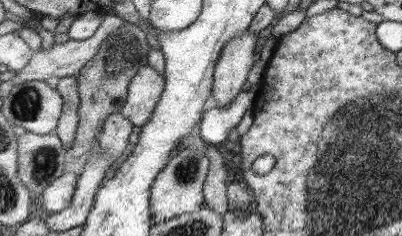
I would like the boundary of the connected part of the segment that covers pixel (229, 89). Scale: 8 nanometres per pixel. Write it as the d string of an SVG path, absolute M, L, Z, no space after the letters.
M247 31L234 37L222 51L214 71L214 92L217 107L229 106L243 91L247 75L255 61L257 35Z

